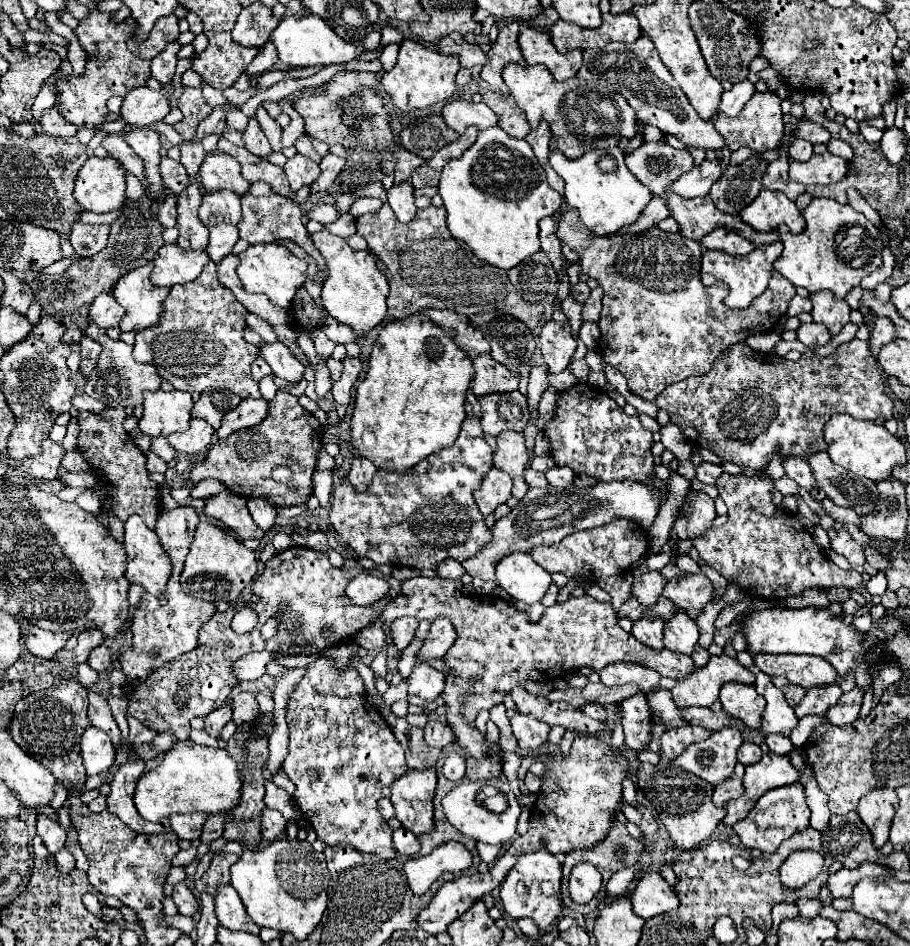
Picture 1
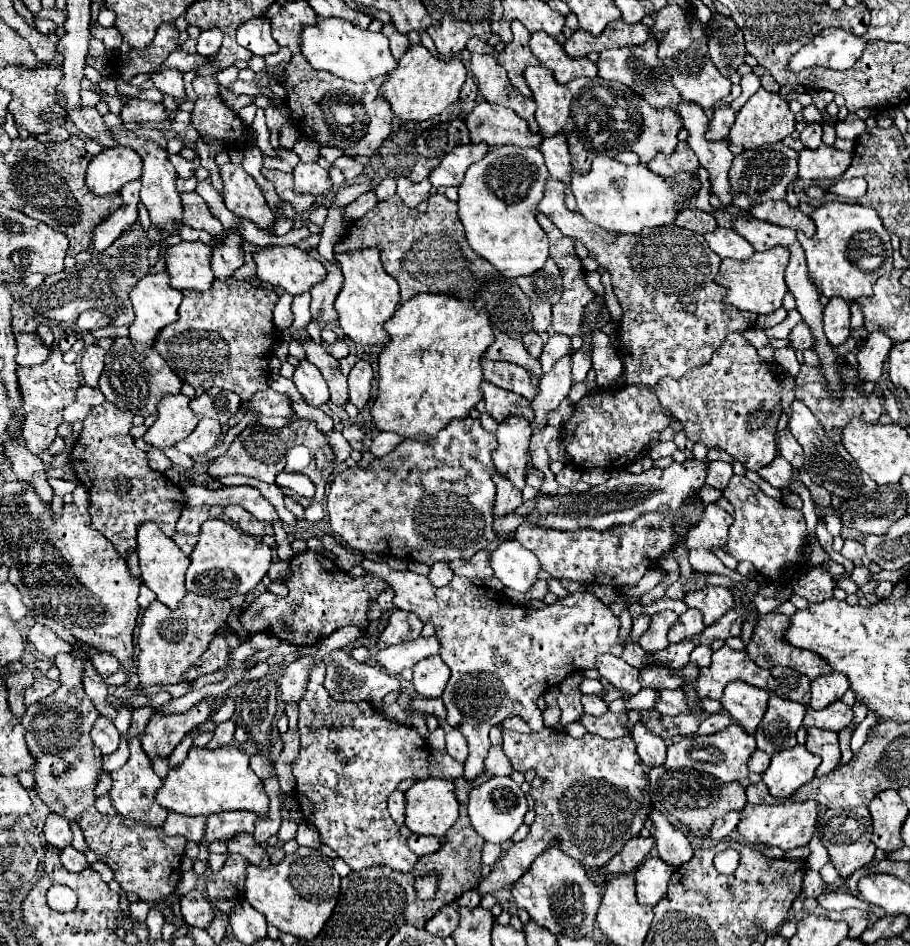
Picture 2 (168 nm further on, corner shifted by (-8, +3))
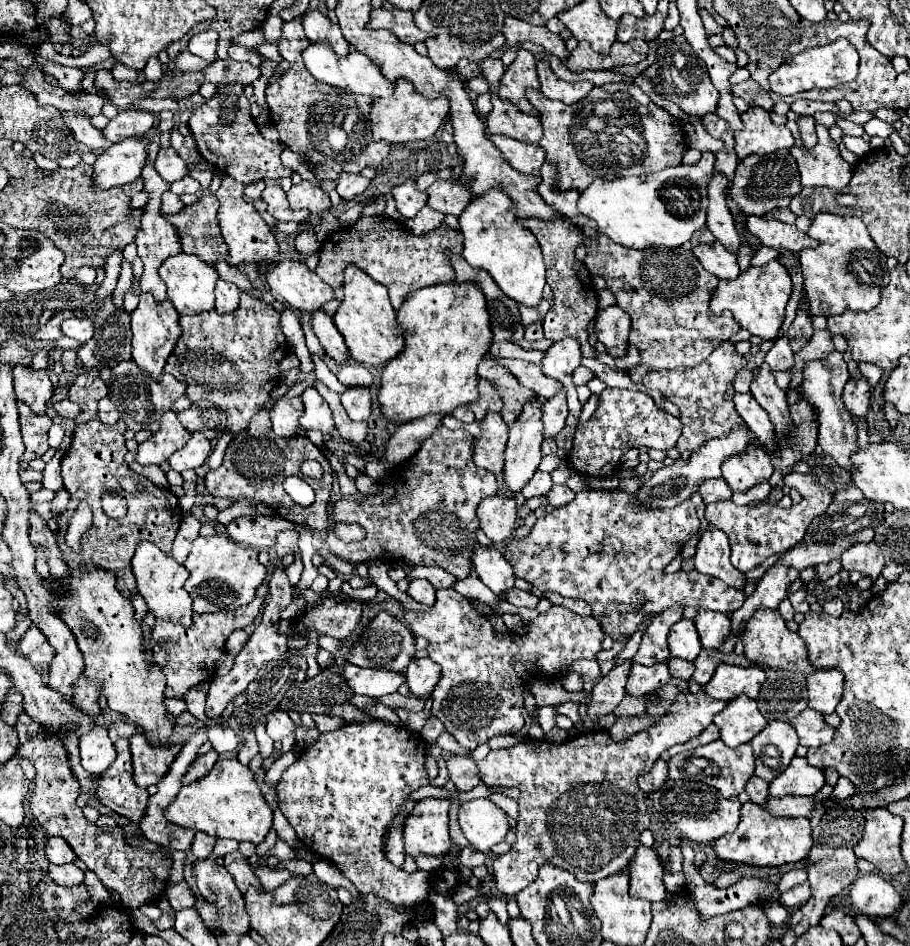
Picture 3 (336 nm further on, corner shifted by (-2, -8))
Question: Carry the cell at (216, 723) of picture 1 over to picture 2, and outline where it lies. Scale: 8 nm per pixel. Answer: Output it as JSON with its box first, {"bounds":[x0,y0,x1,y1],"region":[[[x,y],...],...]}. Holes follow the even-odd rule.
{"bounds":[207,720,235,748],"region":[[[227,720],[227,722],[219,724],[219,726],[213,730],[213,738],[211,738],[211,742],[207,744],[207,748],[219,748],[219,746],[233,744],[233,732],[235,732],[235,722],[233,722],[233,720]]]}

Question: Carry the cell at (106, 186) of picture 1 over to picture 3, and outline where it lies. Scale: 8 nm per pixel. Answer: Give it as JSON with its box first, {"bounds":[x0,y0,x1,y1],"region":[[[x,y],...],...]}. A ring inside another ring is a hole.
{"bounds":[93,139,149,189],"region":[[[125,139],[111,145],[97,157],[93,165],[95,187],[111,189],[133,183],[135,179],[139,179],[141,169],[147,163],[147,153],[149,147],[141,139]]]}

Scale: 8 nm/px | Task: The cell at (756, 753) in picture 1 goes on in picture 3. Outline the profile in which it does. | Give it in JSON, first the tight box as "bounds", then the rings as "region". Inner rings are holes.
{"bounds":[745,775,769,805],"region":[[[755,775],[749,779],[745,791],[747,791],[749,799],[757,805],[765,805],[769,801],[769,783],[765,783],[763,779],[759,779]]]}

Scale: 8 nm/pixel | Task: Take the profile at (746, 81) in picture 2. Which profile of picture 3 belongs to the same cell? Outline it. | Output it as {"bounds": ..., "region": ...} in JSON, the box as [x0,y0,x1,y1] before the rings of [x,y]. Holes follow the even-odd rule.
{"bounds":[703,113,729,137],"region":[[[709,113],[709,115],[703,117],[703,127],[705,127],[705,131],[707,131],[711,137],[719,137],[723,131],[727,131],[729,125],[727,125],[719,115]]]}

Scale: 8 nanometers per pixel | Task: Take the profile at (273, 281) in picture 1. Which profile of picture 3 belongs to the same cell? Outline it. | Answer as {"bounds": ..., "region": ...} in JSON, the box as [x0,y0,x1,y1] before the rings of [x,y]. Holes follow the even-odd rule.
{"bounds":[263,261,333,311],"region":[[[281,261],[263,269],[273,295],[283,297],[293,309],[317,311],[333,299],[333,289],[301,261]]]}

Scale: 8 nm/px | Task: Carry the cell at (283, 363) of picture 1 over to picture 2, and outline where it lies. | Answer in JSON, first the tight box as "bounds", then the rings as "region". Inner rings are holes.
{"bounds":[293,360,329,406],"region":[[[301,360],[299,366],[295,366],[293,382],[295,382],[297,390],[303,394],[303,398],[305,398],[311,406],[321,406],[321,404],[329,402],[327,384],[325,384],[321,372],[319,372],[311,362]]]}

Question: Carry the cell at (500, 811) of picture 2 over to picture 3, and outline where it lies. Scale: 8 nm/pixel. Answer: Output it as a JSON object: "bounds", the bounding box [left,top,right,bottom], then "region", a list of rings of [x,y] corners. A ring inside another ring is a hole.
{"bounds":[459,797,509,853],"region":[[[485,797],[459,807],[459,825],[469,843],[483,853],[489,853],[495,843],[501,843],[509,831],[507,815]]]}

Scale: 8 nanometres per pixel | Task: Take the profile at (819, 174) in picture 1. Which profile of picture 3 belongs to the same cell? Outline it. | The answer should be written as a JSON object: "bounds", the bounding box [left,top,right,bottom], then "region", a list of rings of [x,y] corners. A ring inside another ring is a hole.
{"bounds":[793,125,851,191],"region":[[[817,125],[817,145],[813,149],[793,147],[803,187],[831,187],[841,191],[851,181],[851,165],[841,157],[837,143],[829,137],[829,129]]]}

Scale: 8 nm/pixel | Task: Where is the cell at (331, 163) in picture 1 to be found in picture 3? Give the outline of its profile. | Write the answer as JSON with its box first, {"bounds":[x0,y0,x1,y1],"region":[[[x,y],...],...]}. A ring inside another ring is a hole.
{"bounds":[337,173,369,201],"region":[[[341,173],[339,181],[337,181],[337,193],[339,193],[345,201],[353,201],[353,199],[359,197],[367,187],[369,187],[369,179],[361,177],[361,175],[353,175],[353,173]]]}

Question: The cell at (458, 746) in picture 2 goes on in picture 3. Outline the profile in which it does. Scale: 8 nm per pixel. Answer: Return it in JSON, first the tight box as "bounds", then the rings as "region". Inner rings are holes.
{"bounds":[447,755,481,791],"region":[[[451,755],[447,759],[447,769],[451,773],[451,781],[455,783],[457,791],[471,791],[481,783],[479,773],[477,773],[477,765],[469,757]]]}

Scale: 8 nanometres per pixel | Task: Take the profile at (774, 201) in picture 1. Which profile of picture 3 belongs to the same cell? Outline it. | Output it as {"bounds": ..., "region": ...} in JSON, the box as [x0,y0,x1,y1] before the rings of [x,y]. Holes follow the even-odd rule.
{"bounds":[747,215,819,253],"region":[[[751,215],[747,219],[747,229],[749,229],[749,233],[757,235],[761,239],[761,243],[765,243],[767,247],[773,247],[773,249],[789,249],[793,253],[799,253],[807,247],[819,245],[809,235],[801,233],[795,225],[787,225],[787,223],[781,223],[775,219]]]}

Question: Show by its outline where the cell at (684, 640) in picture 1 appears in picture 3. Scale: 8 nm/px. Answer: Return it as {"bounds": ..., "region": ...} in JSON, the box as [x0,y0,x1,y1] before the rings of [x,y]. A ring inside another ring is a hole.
{"bounds":[669,619,699,661],"region":[[[681,619],[669,631],[669,651],[673,657],[695,661],[699,655],[699,635],[691,619]]]}

